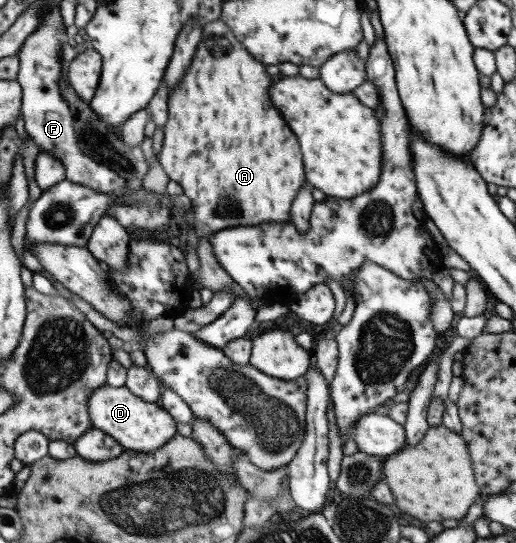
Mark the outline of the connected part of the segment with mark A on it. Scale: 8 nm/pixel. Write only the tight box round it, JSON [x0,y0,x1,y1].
[158,18,307,239]

